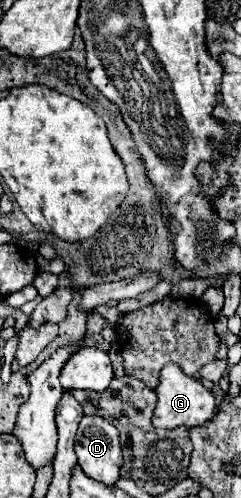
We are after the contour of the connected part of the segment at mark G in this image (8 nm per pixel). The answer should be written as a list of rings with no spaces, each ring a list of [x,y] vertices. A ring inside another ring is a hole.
[[[167,364],[161,370],[161,382],[155,388],[157,392],[157,408],[153,414],[153,426],[155,428],[175,428],[185,424],[187,428],[205,424],[215,416],[215,398],[211,390],[207,390],[197,378],[187,376],[177,364]]]

